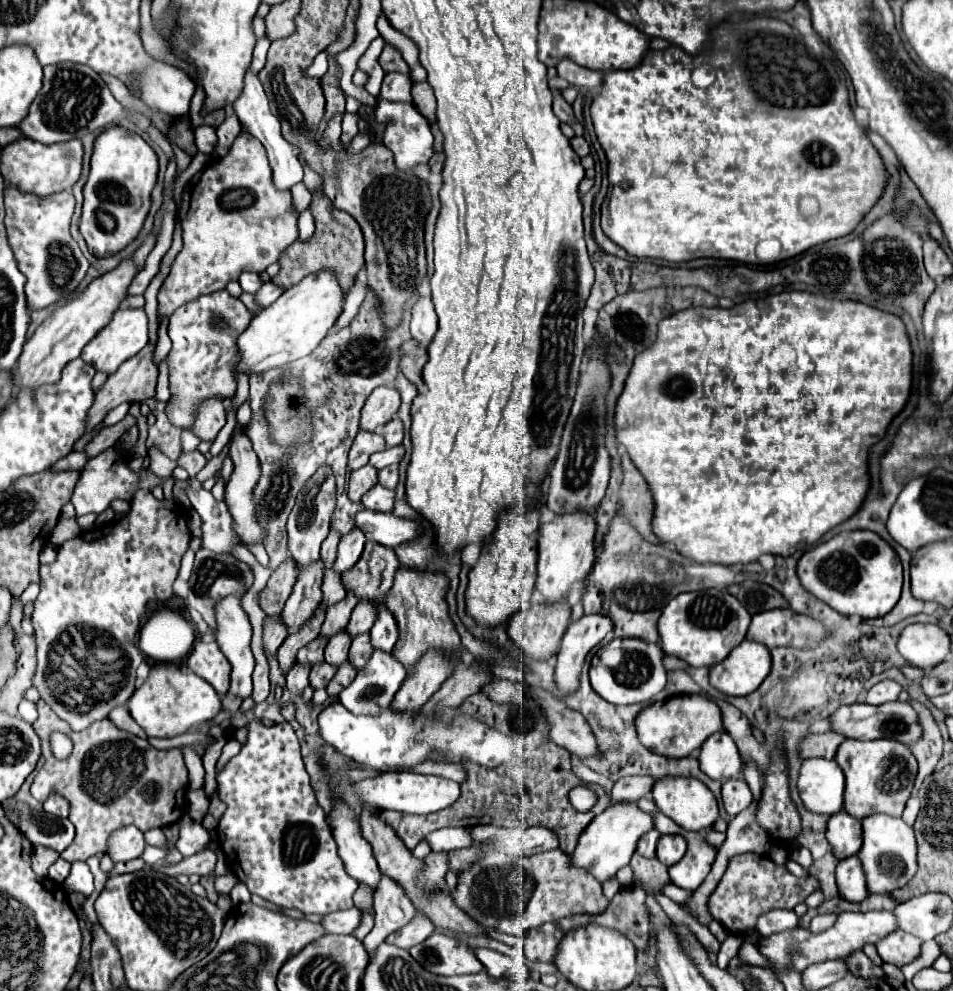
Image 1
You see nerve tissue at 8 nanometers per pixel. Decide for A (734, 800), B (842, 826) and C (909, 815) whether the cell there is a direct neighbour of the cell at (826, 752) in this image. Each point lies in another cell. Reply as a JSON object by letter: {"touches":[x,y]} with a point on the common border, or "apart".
{"A":"apart","B":"apart","C":"apart"}

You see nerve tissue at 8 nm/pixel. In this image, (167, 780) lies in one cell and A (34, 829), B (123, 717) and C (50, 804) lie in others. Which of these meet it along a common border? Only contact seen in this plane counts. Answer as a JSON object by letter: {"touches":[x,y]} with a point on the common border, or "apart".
{"A":{"touches":[74,836]},"B":{"touches":[125,731]},"C":{"touches":[61,796]}}

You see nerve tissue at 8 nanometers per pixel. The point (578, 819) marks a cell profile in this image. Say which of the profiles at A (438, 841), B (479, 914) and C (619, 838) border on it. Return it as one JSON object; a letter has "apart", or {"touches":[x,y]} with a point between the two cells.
{"A":{"touches":[448,826]},"B":{"touches":[564,852]},"C":{"touches":[586,826]}}

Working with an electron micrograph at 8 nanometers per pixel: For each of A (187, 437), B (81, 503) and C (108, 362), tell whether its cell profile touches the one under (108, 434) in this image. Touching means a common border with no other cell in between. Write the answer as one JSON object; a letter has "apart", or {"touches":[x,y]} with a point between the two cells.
{"A":"apart","B":{"touches":[101,451]},"C":"apart"}

